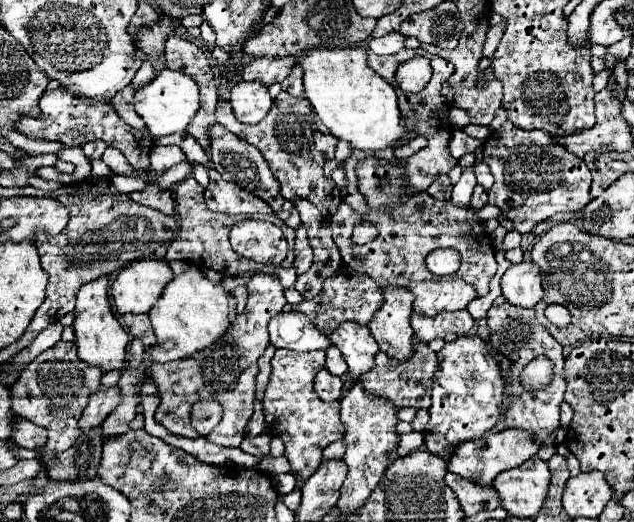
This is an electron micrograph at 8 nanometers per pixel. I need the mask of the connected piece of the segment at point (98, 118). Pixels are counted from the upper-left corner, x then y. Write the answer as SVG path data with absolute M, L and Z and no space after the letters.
M57 88L57 90L49 90L41 96L39 100L39 108L41 110L49 110L49 118L53 120L45 120L45 118L31 118L25 116L17 122L17 132L21 132L27 138L35 138L35 140L55 140L61 142L65 146L83 146L87 142L93 140L103 140L107 142L111 148L117 148L127 162L135 168L135 170L145 170L149 168L149 152L153 148L153 138L141 130L129 128L113 110L111 104L103 102L103 100L91 100L85 96L75 96L71 94L67 88Z

